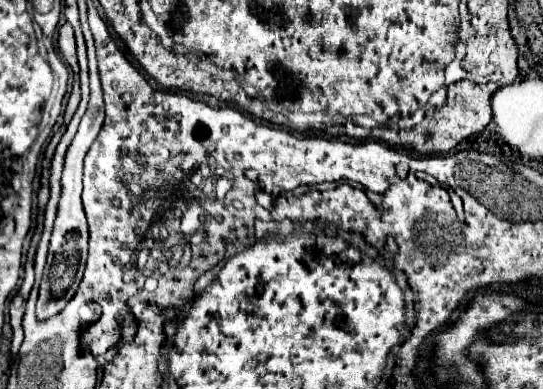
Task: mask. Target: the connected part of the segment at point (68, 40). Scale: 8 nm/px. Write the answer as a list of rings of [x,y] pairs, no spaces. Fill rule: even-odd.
[[[64,23],[64,25],[60,27],[58,47],[60,47],[60,53],[64,55],[64,59],[68,61],[68,65],[76,71],[76,69],[78,69],[78,59],[76,59],[76,41],[74,41],[74,29],[72,29],[70,23]]]

